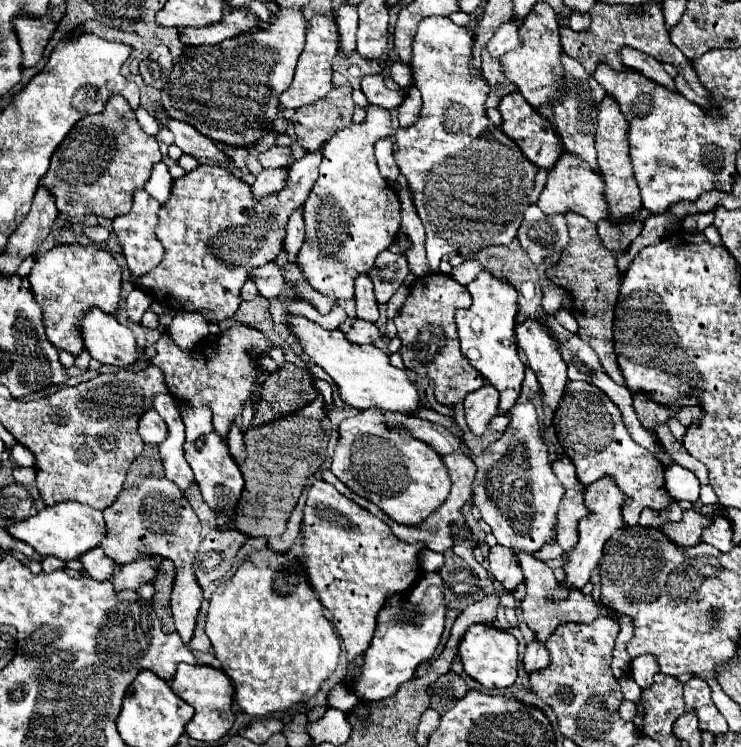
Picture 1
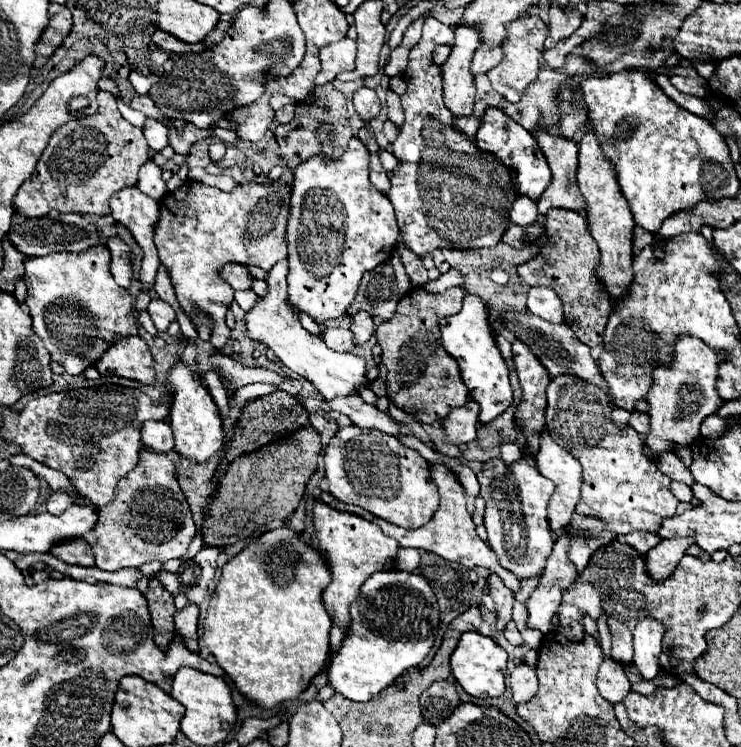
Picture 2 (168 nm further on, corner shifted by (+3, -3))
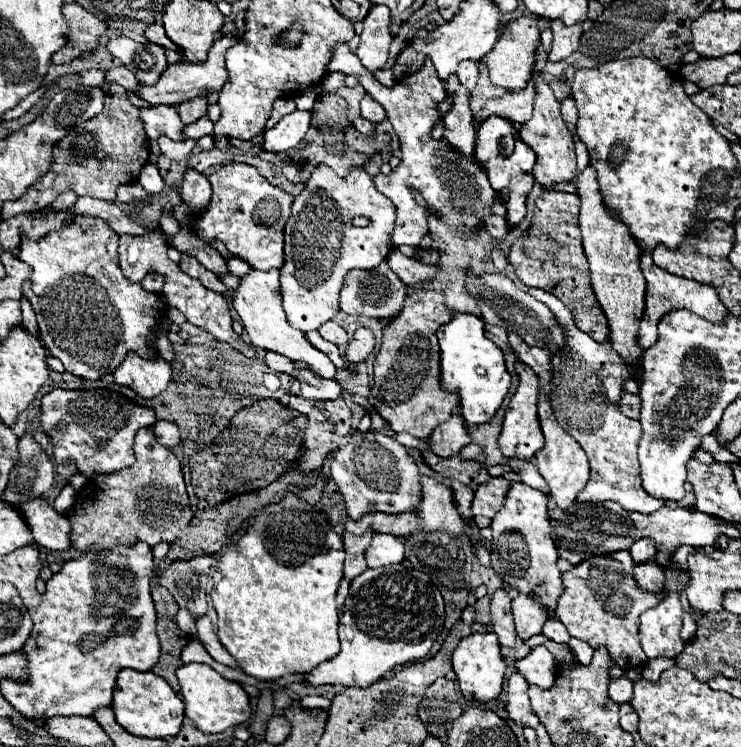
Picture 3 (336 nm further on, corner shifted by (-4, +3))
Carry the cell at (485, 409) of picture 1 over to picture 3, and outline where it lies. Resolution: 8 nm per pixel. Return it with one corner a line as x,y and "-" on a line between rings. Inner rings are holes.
454,413
442,425
438,425
430,435
432,453
436,453
438,457
458,455
460,449
464,445
468,445
470,441
472,441
472,437
468,433
468,425
462,421
462,415
458,415
458,413

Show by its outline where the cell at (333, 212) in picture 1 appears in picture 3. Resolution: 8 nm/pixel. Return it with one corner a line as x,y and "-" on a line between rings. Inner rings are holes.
318,165
314,169
302,193
294,197
292,213
284,231
286,263
280,269
280,293
286,317
294,329
300,329
304,333
316,331
322,323
330,321
340,311
338,297
344,285
344,277
352,269
374,269
394,249
394,245
390,245
390,233
394,231
394,217
396,217
394,203
374,189
374,181
364,167
350,169
346,177
338,177
326,165
-
354,217
368,217
370,223
366,227
354,227
352,225

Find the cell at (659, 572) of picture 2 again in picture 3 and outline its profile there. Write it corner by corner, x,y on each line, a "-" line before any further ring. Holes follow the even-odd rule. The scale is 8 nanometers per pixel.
656,559
646,561
646,565
634,567
634,579
640,587
648,591
662,591
662,565
656,563

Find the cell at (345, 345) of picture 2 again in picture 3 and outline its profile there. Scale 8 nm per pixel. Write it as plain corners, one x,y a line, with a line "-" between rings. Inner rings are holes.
326,321
326,323
318,329
318,333
320,333
324,339
328,339
328,341
332,341
332,343
336,343
336,345
346,345
346,343
348,343
348,333
346,333
344,327
338,325
336,321

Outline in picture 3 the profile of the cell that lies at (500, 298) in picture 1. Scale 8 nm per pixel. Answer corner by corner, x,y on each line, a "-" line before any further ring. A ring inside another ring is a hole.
456,313
450,323
438,329
442,357
442,387
460,395
462,417
468,425
480,425
494,417
510,389
510,373
506,371
504,353
484,331
484,321
470,313

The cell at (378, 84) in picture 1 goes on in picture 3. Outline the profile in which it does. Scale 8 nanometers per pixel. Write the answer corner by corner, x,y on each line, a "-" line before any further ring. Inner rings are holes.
366,93
360,103
362,103
362,117
364,119
368,119
372,123
380,123
386,119
386,111
382,109
382,105
378,105
378,101
374,101
370,97
370,93

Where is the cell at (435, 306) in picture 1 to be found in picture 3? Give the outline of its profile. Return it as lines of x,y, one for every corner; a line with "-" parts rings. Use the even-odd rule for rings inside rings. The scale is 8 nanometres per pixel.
420,289
410,293
402,313
384,327
382,347
374,359
374,407
394,431
428,439
430,433
458,411
458,395
442,389
440,349
436,331
452,319
442,293

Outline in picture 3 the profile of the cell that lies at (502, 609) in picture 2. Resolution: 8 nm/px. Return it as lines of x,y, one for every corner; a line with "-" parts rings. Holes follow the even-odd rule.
498,589
498,591
492,595
490,613
492,613
494,633
498,635
500,645
506,645
506,647
514,647
514,643
516,643
514,621
512,621
512,617
510,617
510,609
512,609
512,599
508,597
506,589

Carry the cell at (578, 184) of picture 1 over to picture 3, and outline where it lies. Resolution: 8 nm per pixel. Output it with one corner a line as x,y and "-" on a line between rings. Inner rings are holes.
542,79
536,81
536,89
538,89
538,93
536,93
532,119
526,125
522,125
520,135
522,135
522,141
526,141
538,155
538,161
536,161
534,173
532,173
536,183
540,183
540,187
544,191
552,191
554,185
570,183
576,177
576,153
574,153
574,141
570,135
570,129
566,127
566,123
562,119
560,103
556,101
552,89

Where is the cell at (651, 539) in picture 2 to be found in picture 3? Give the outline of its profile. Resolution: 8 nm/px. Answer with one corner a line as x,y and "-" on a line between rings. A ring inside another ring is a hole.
642,539
642,541
636,541
632,547
630,547
630,555
634,557
636,563
644,563
644,561
650,561
654,555
656,555
656,549
654,549
654,543
650,539

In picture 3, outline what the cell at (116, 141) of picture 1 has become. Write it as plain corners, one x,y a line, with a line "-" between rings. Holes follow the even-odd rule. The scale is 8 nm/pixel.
110,83
102,113
98,113
90,121
84,121
82,125
72,127
64,139
54,143
50,169
34,185
30,185
24,197
6,201
6,205
2,207
2,219
14,217
18,213
40,211
46,205
50,207
52,201
64,191
114,201
116,187
136,181
140,169
148,163
148,157
150,149
148,137
144,133
144,121
140,121
140,109
128,101
126,89
122,89
118,83

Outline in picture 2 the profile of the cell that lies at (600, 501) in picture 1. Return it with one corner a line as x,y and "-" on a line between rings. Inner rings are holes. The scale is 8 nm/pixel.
561,535
557,543
553,545
553,553
547,559
545,573
541,575
535,591
527,599
527,627
537,629
543,635
551,633
555,627
551,625
551,619
561,603
563,597
563,587
569,587
575,583
577,571
567,559
567,547
569,547
569,537

